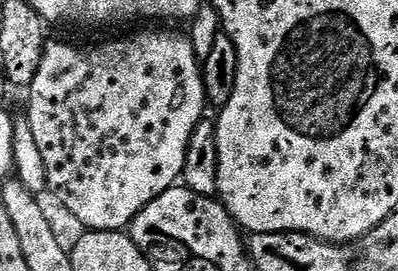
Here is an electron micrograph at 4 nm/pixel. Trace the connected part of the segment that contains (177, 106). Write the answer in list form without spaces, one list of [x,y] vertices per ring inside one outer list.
[[[138,32],[135,36],[126,36],[123,40],[110,40],[107,44],[98,44],[95,48],[73,48],[70,44],[54,44],[47,43],[46,49],[42,51],[42,61],[40,62],[39,70],[36,72],[35,80],[28,87],[30,93],[30,112],[28,119],[31,124],[33,137],[36,138],[37,149],[40,150],[40,155],[44,158],[44,167],[47,170],[47,186],[48,192],[57,203],[62,204],[81,222],[86,230],[96,232],[120,232],[129,229],[131,222],[136,218],[136,214],[140,210],[144,210],[144,206],[148,206],[148,202],[152,202],[156,198],[160,198],[160,194],[164,194],[169,188],[175,187],[181,181],[182,171],[184,170],[184,158],[188,154],[188,142],[192,138],[192,130],[196,130],[196,126],[204,118],[202,112],[208,108],[206,99],[206,91],[204,90],[204,82],[202,81],[202,66],[198,55],[194,52],[194,47],[190,41],[189,35],[178,32]]]

